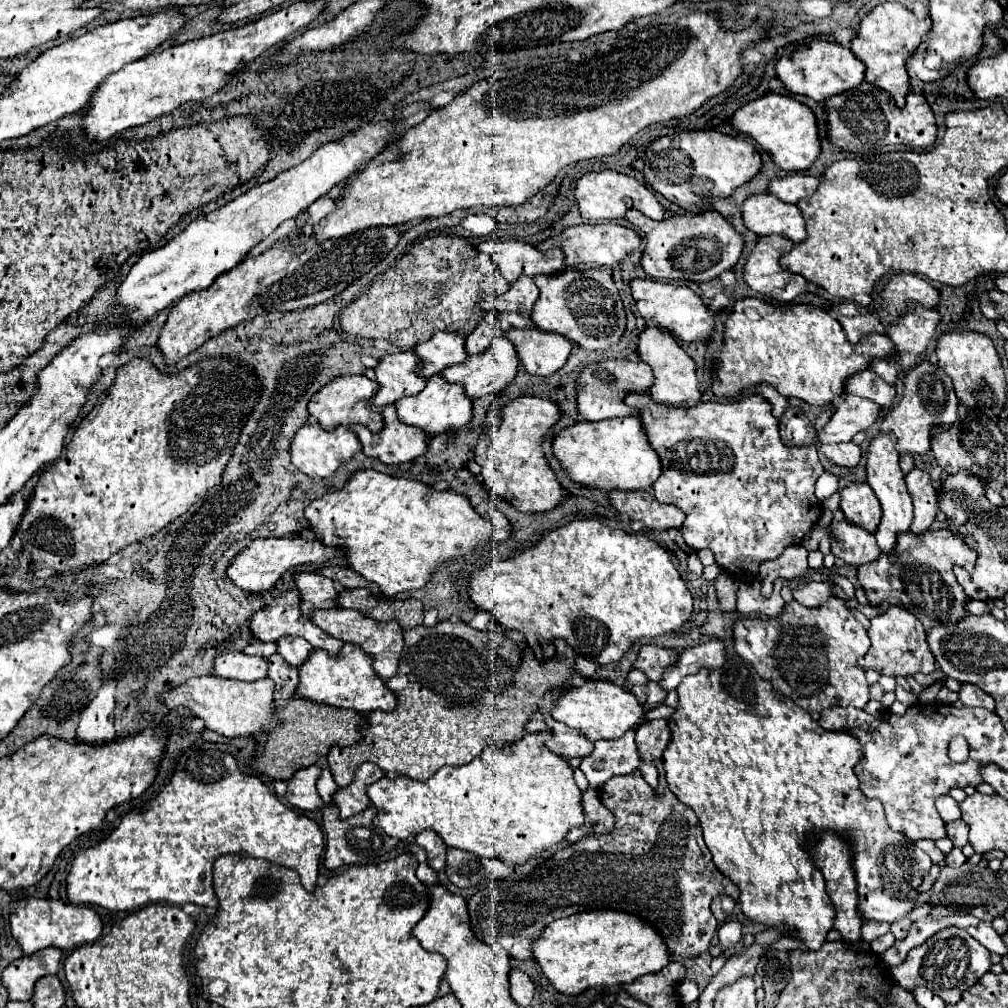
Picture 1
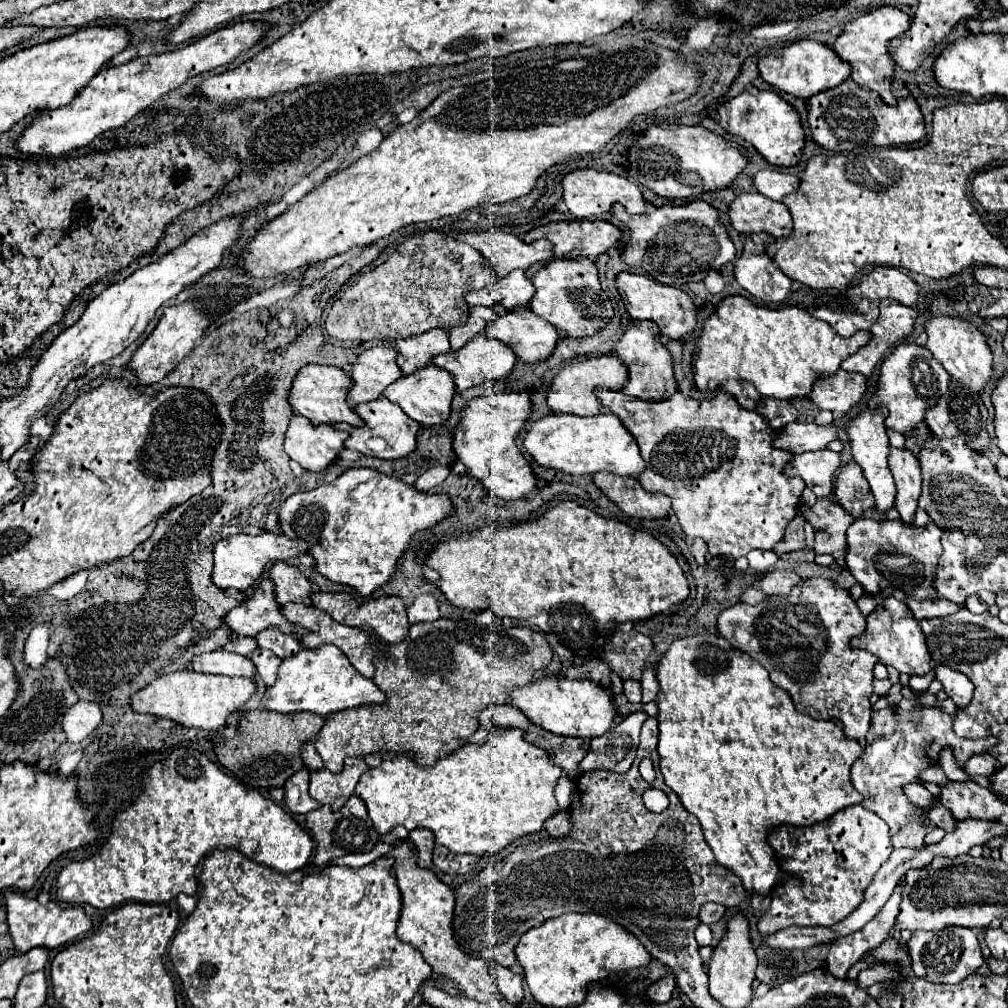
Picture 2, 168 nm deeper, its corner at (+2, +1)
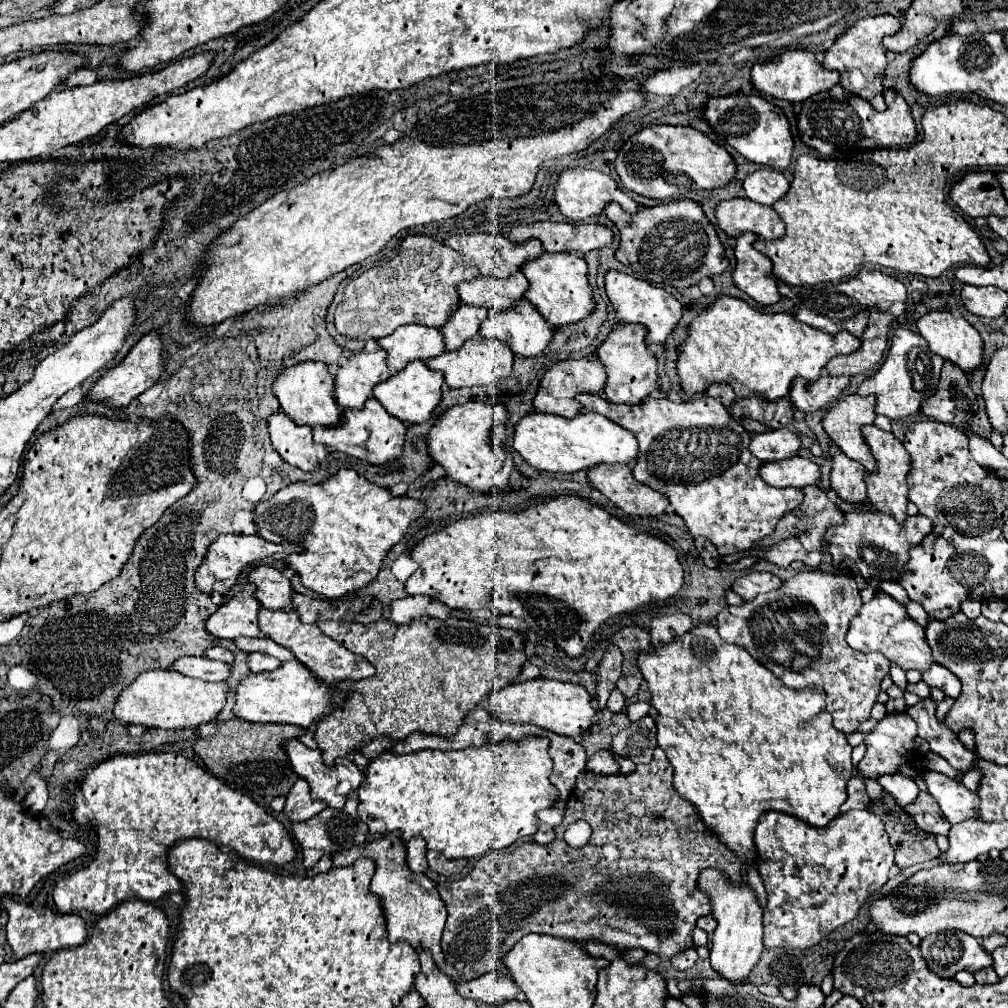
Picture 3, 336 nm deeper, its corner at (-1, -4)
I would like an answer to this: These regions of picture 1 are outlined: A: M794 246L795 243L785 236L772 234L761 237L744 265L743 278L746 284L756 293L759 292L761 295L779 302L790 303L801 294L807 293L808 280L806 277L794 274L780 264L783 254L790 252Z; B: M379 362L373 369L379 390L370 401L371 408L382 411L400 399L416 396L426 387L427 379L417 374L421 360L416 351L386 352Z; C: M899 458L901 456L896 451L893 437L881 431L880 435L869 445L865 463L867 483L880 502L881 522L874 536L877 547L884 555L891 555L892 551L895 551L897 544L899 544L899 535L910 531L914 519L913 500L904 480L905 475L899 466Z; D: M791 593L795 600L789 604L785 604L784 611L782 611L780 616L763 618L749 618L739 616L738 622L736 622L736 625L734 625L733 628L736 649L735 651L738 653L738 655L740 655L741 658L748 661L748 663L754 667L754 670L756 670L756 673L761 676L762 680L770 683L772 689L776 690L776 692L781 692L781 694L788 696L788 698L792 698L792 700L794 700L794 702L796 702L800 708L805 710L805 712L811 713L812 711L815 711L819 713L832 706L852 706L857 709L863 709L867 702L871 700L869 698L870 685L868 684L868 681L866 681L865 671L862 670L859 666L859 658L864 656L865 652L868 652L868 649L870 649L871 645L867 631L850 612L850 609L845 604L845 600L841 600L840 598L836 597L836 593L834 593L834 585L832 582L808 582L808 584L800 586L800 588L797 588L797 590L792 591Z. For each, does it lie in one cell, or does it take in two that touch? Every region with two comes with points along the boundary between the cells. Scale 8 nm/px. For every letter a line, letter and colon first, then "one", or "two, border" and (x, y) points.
A: one
B: one
C: one
D: two, border (835, 597), (829, 598), (818, 607), (804, 605), (795, 599)

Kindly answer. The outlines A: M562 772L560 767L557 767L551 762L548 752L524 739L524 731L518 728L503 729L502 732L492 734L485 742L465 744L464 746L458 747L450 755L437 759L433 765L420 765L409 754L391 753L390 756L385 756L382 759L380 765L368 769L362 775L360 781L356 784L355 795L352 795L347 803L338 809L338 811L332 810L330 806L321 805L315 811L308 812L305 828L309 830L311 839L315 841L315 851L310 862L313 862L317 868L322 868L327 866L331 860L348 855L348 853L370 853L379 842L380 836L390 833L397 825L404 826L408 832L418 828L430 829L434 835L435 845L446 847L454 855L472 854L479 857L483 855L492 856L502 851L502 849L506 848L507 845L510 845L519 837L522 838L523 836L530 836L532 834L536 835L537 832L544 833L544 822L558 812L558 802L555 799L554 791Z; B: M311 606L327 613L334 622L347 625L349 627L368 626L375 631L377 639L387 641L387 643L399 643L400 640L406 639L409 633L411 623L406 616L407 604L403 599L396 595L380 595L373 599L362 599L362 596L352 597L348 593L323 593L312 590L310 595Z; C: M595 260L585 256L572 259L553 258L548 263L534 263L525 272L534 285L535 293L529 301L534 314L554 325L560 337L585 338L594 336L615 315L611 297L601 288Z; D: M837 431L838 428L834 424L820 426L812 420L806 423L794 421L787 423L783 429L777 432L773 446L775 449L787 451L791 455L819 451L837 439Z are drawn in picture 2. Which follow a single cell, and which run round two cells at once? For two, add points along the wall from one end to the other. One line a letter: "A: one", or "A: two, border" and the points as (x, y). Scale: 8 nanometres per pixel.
A: two, border (355, 793), (365, 806), (373, 828), (380, 835)
B: one
C: one
D: one

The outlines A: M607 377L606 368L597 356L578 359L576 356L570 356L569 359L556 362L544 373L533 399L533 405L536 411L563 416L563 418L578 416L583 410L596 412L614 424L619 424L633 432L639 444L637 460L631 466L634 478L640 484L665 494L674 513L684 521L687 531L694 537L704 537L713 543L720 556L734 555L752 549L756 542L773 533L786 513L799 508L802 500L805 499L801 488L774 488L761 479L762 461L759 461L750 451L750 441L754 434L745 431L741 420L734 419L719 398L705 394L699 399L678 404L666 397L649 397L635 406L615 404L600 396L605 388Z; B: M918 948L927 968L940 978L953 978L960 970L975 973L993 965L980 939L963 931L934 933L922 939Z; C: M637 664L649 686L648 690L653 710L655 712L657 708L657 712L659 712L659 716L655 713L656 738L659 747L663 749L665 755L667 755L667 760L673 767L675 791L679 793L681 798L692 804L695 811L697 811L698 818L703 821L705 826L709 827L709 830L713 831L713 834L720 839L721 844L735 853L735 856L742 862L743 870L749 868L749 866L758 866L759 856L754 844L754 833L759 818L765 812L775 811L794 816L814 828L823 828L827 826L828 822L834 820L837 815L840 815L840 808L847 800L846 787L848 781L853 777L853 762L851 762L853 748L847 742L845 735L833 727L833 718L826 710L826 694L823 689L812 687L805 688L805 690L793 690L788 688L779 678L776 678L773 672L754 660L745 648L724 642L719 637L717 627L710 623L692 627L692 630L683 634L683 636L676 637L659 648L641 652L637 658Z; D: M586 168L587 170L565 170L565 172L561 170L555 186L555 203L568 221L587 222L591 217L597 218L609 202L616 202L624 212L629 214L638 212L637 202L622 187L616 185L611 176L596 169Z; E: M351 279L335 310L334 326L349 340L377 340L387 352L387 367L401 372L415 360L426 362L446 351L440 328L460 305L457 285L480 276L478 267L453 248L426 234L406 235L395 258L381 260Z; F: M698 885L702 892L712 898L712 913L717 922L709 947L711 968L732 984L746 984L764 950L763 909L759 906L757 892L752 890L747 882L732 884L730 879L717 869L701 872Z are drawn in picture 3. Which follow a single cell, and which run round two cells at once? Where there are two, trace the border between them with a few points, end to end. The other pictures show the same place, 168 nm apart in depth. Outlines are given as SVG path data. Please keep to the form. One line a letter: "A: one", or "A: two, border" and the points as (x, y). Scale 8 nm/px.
A: two, border (599, 394), (581, 392), (575, 399), (583, 409)
B: one
C: one
D: one
E: two, border (439, 329), (419, 323), (406, 323), (399, 325), (390, 334), (384, 335), (377, 340)
F: one

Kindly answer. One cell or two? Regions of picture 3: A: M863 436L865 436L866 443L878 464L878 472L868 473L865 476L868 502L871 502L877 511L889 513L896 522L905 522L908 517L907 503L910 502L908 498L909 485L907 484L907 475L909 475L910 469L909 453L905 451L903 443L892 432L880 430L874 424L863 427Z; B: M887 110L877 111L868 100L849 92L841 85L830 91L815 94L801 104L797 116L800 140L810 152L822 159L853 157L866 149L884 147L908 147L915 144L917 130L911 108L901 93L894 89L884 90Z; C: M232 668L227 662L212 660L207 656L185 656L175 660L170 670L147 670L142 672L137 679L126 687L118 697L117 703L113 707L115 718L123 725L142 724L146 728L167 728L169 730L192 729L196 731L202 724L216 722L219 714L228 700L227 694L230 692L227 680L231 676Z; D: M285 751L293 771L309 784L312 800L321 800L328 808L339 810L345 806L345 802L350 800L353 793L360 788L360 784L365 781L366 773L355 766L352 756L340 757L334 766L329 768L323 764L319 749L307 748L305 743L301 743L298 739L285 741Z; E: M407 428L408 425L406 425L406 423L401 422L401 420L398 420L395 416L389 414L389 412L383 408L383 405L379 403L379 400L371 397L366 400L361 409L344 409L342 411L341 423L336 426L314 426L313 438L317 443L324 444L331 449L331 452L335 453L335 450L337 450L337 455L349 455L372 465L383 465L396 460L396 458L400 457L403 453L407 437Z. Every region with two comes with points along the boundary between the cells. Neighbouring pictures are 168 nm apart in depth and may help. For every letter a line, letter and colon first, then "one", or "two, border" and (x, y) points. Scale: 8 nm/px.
A: one
B: one
C: two, border (172, 669), (204, 681), (224, 680)
D: one
E: one

